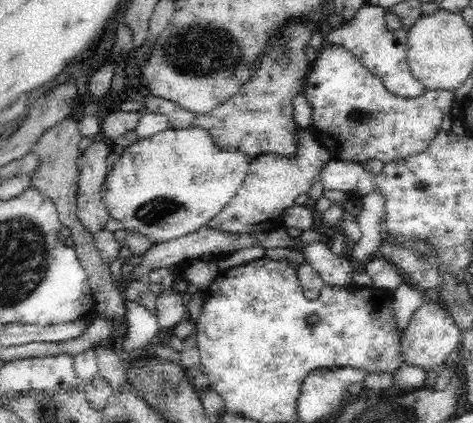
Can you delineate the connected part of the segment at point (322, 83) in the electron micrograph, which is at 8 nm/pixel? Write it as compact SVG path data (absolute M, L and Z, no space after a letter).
M330 45L324 47L318 53L318 59L312 63L312 69L306 77L304 93L302 93L310 107L312 107L312 127L310 131L316 135L316 139L330 151L330 161L354 161L354 163L364 163L370 159L378 159L382 163L390 161L400 161L408 159L410 155L422 153L430 141L436 137L436 133L442 127L444 115L450 115L456 97L450 91L424 91L424 95L416 99L404 99L398 95L392 95L386 91L384 83L372 75L368 69L362 67L362 63L350 55L346 49L340 45Z

